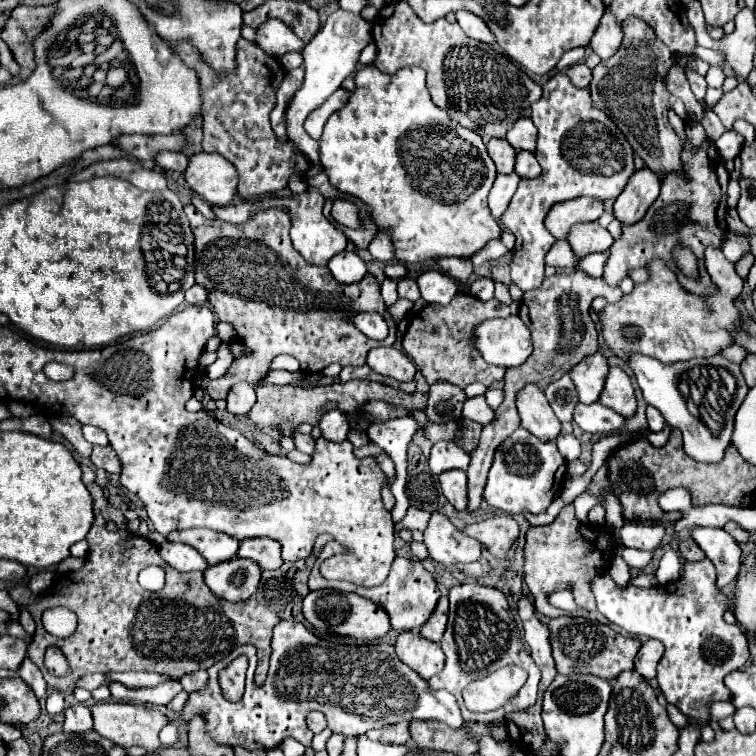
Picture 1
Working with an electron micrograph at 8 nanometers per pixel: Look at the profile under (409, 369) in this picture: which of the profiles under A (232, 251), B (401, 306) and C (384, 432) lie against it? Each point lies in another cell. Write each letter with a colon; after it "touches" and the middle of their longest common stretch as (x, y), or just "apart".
A: touches (375, 347)
B: apart
C: apart

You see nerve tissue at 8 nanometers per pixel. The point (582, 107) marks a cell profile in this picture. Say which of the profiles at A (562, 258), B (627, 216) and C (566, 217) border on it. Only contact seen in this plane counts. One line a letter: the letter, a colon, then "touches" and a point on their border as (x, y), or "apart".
A: touches (547, 252)
B: touches (625, 185)
C: touches (564, 201)

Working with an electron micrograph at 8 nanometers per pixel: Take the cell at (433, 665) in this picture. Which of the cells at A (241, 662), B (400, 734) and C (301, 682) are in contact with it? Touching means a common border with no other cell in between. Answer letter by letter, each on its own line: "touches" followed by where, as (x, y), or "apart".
A: apart
B: apart
C: touches (408, 665)

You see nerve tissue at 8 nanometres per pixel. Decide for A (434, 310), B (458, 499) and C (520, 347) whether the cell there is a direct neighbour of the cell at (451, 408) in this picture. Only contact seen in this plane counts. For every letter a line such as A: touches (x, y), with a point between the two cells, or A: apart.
A: touches (447, 382)
B: apart
C: apart

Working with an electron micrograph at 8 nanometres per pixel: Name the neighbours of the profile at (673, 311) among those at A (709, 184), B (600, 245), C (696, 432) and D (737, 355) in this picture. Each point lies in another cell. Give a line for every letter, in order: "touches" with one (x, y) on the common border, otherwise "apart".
A: touches (711, 245)
B: apart
C: touches (669, 363)
D: touches (726, 347)

